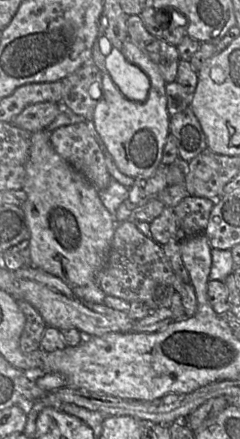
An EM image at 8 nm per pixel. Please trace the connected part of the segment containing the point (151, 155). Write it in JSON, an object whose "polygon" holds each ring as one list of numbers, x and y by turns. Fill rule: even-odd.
{"polygon":[[129,38,124,41,121,52,130,64,139,67,147,75,150,81,147,97,144,101,128,99,110,74,104,72,100,81,102,95,95,105,92,121,119,171,134,179,147,178,161,164,163,148,170,134,166,81,158,66]]}

